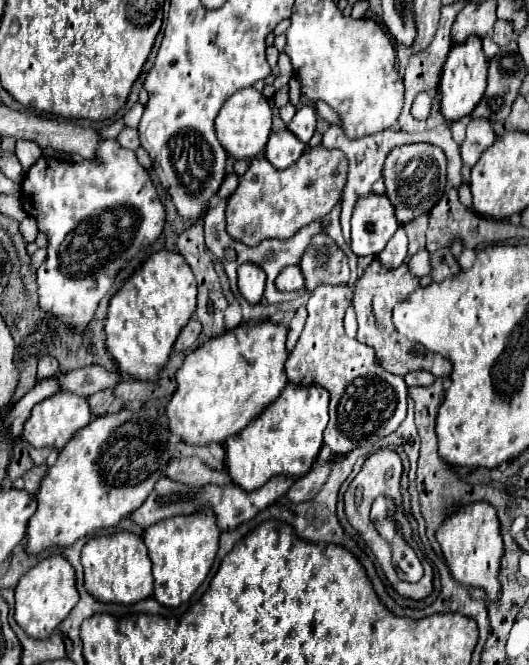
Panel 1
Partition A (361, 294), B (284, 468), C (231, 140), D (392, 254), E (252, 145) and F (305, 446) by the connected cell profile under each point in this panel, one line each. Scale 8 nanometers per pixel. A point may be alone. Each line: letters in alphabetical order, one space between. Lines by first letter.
A
B F
C E
D

